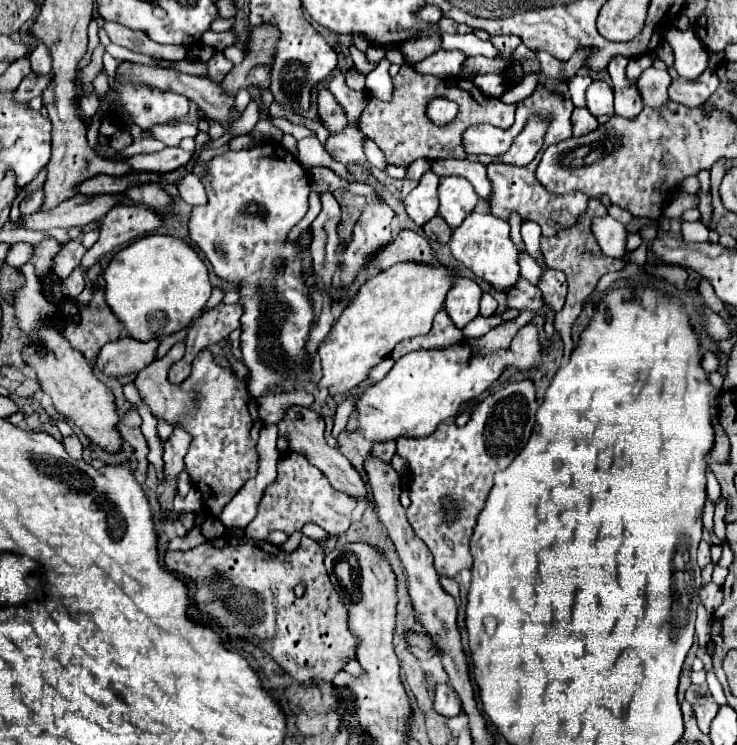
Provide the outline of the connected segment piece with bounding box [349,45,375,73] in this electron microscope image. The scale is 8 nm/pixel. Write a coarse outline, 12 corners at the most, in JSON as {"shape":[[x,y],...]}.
{"shape":[[355,45],[349,47],[355,67],[363,73],[375,67],[367,63],[365,53]]}

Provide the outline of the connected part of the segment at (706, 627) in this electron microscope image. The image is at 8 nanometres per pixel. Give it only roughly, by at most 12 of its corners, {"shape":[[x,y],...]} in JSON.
{"shape":[[697,604],[697,641],[703,649],[711,639],[711,613]]}

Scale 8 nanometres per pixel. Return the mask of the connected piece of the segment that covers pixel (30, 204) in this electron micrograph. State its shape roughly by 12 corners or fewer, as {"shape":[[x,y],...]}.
{"shape":[[43,191],[29,195],[19,205],[21,215],[39,211]]}

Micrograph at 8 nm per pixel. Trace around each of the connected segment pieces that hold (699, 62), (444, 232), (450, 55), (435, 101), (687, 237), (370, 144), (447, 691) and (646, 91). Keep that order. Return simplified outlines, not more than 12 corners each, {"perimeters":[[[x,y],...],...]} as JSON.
{"perimeters":[[[673,25],[665,39],[680,77],[697,79],[707,69],[693,25]],[[433,217],[423,225],[431,241],[447,243],[453,229],[443,217]],[[437,51],[413,69],[435,77],[455,77],[463,51]],[[445,97],[427,103],[427,117],[435,125],[451,123],[459,105]],[[701,221],[683,222],[687,242],[705,242],[709,231]],[[372,140],[364,141],[364,151],[373,167],[388,166],[383,152]],[[437,685],[433,709],[447,719],[461,701],[451,685]],[[647,67],[637,89],[647,107],[669,101],[671,77],[663,67]]]}

